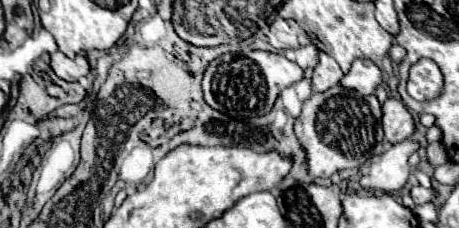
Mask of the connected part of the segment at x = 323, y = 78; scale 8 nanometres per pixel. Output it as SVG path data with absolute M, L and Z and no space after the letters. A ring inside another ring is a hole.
M320 52L320 62L314 68L314 76L312 76L312 90L314 92L326 92L328 88L340 84L344 72L340 70L338 62L334 58L330 58L328 54Z

